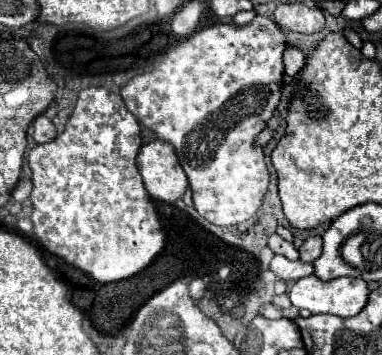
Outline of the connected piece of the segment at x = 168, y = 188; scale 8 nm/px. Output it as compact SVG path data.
M153 140L139 148L137 168L151 198L175 202L185 194L187 178L169 142Z

